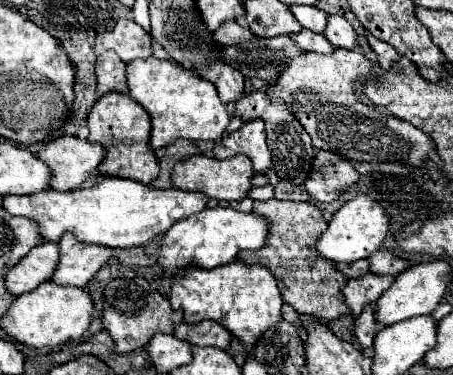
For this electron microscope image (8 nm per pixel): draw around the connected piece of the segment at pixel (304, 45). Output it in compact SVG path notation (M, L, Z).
M308 29L290 35L290 39L292 39L302 51L316 51L316 53L332 53L332 51L334 51L334 47L332 47L320 33L314 33L314 31L308 31Z

